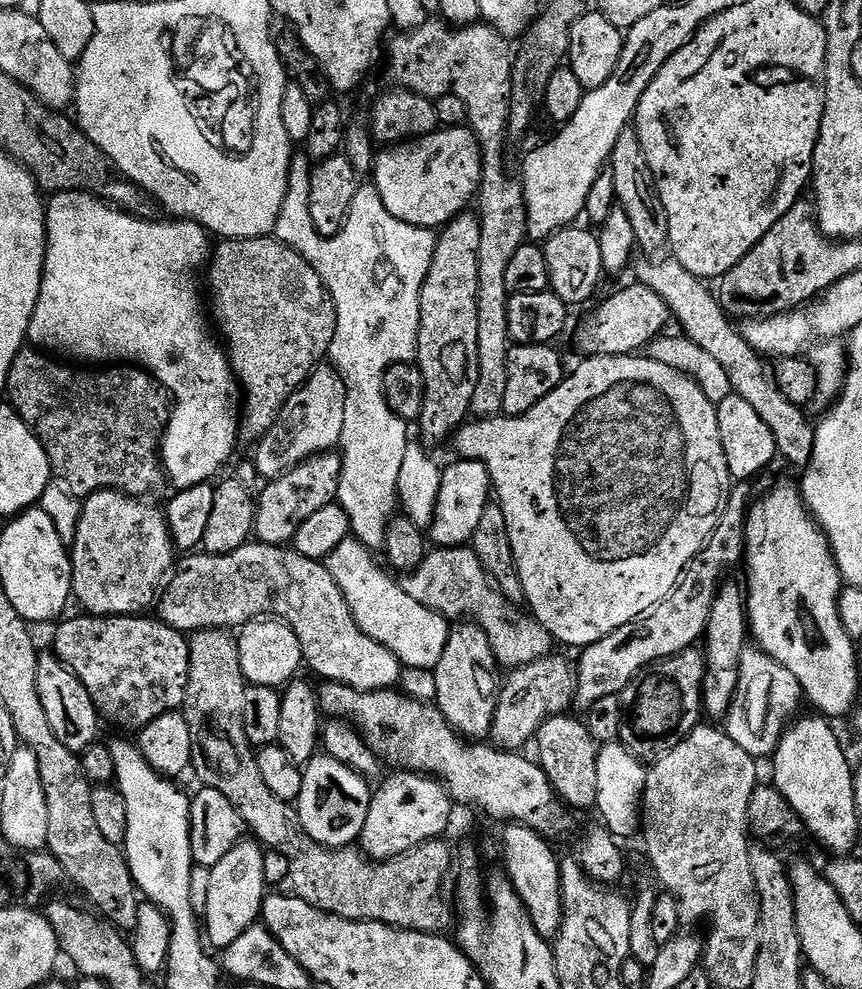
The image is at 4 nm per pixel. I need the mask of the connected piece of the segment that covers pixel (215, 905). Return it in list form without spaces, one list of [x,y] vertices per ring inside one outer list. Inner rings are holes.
[[[241,842],[226,853],[210,874],[210,890],[202,920],[206,925],[206,940],[213,949],[223,950],[230,946],[247,928],[261,919],[266,889],[264,889],[265,849],[259,843]]]

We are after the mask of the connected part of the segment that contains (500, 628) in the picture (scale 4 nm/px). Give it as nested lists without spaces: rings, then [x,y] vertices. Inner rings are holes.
[[[471,547],[436,548],[429,551],[424,561],[411,569],[399,581],[399,585],[402,591],[410,594],[410,598],[414,598],[414,602],[434,610],[449,622],[460,622],[465,618],[475,622],[490,640],[496,663],[501,669],[525,667],[544,656],[553,655],[552,636],[537,620],[525,618],[516,621],[508,617],[509,603],[490,583]]]

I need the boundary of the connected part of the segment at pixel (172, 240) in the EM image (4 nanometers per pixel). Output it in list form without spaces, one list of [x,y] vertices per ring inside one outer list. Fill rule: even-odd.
[[[89,192],[55,193],[47,201],[44,217],[46,218],[48,245],[46,246],[46,258],[44,259],[42,286],[38,294],[38,306],[34,310],[34,318],[30,318],[27,343],[37,350],[47,350],[49,353],[57,352],[57,354],[52,354],[60,358],[73,356],[76,359],[73,361],[83,362],[88,366],[120,365],[144,369],[148,375],[153,376],[159,382],[172,403],[168,424],[164,427],[164,438],[160,442],[160,458],[167,483],[169,485],[172,483],[173,489],[179,490],[181,488],[193,488],[199,484],[207,484],[213,479],[211,476],[217,475],[216,477],[219,477],[221,475],[219,472],[223,470],[224,463],[231,458],[232,451],[235,450],[236,444],[238,445],[242,394],[239,383],[234,379],[232,369],[229,366],[227,351],[222,347],[221,341],[217,339],[210,327],[210,320],[206,315],[205,301],[204,304],[200,301],[202,273],[210,260],[209,233],[205,232],[201,224],[195,224],[192,220],[179,218],[139,220],[137,216],[131,216],[130,213],[122,212],[115,206],[109,206],[105,201],[91,196]]]

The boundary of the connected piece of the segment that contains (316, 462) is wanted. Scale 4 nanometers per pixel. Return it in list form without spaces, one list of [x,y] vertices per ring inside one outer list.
[[[335,451],[311,456],[284,475],[265,483],[256,500],[255,539],[261,544],[287,545],[296,537],[298,526],[302,526],[302,522],[306,522],[310,514],[318,514],[322,506],[336,500],[339,485],[340,456]]]

